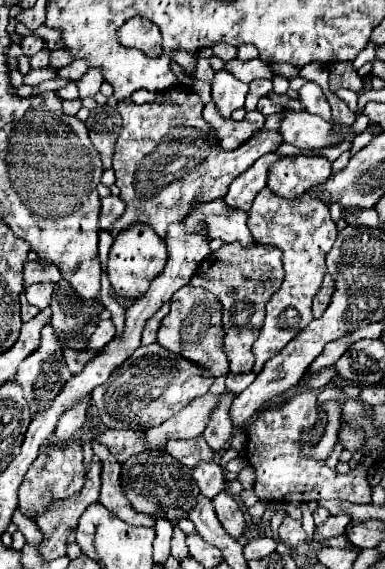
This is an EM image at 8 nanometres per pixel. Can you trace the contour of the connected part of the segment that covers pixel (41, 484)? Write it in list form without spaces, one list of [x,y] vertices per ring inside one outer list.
[[[79,440],[73,442],[61,442],[61,446],[47,444],[43,446],[39,458],[29,466],[21,486],[19,486],[19,510],[31,518],[37,520],[45,512],[49,512],[53,502],[67,500],[71,496],[77,496],[85,484],[85,466],[83,466],[83,448]]]

